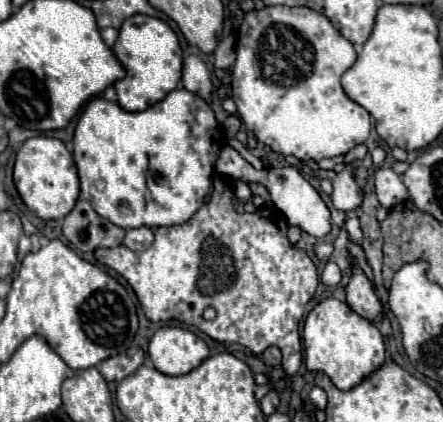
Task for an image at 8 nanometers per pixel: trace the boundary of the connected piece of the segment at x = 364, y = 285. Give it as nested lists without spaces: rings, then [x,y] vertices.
[[[354,273],[346,287],[346,303],[364,319],[380,321],[382,319],[382,303],[376,297],[376,291],[370,279],[364,273]]]

